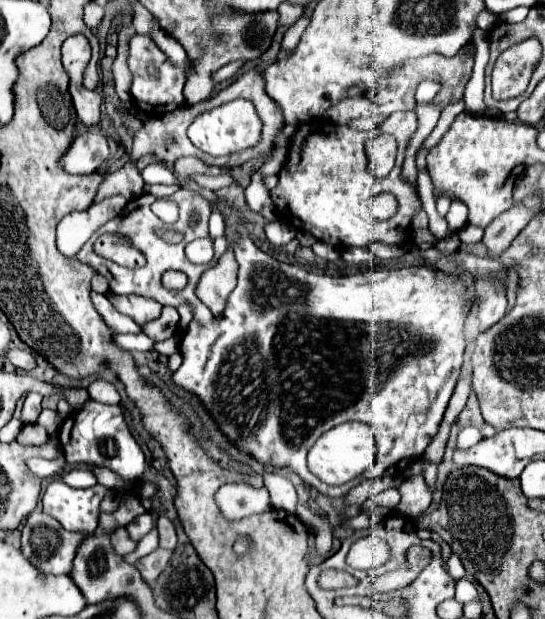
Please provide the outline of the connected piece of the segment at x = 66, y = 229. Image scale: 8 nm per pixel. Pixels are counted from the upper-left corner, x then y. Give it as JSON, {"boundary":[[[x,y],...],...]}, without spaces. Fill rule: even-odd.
{"boundary":[[[110,196],[102,202],[92,204],[86,212],[72,212],[58,224],[58,250],[66,256],[74,256],[82,244],[92,236],[92,232],[104,222],[112,220],[126,206],[124,196]]]}

